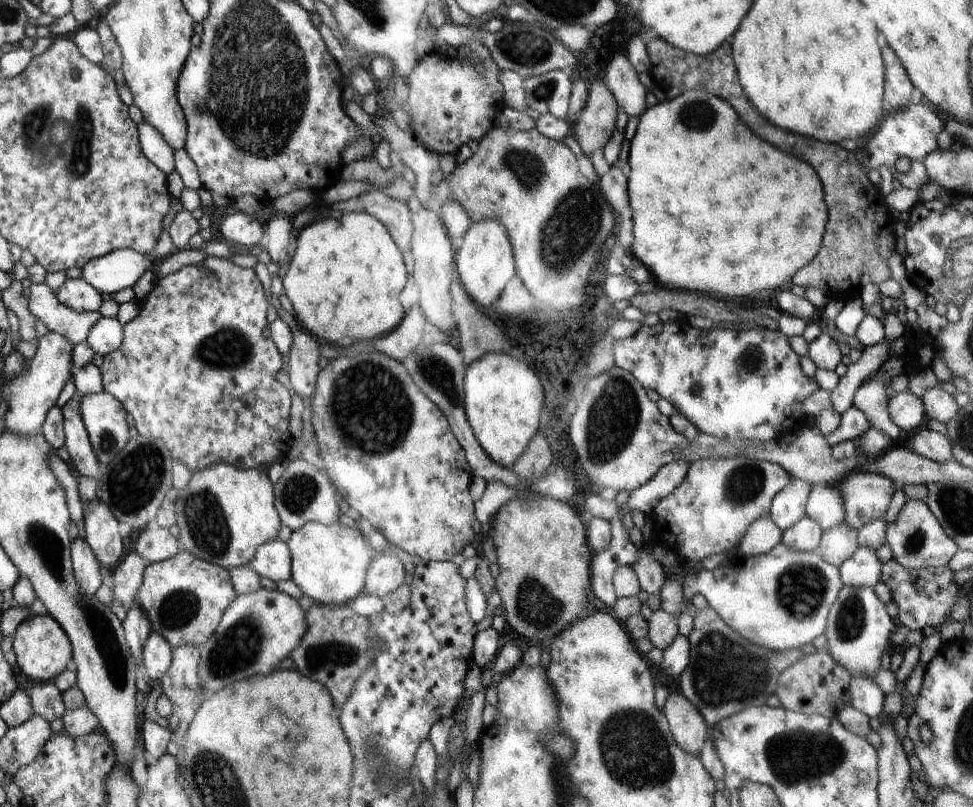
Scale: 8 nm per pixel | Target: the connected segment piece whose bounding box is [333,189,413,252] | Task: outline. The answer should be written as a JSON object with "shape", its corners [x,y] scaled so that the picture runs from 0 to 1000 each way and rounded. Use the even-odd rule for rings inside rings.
{"shape":[[[384,234],[346,250],[342,258],[357,264],[378,264],[393,275],[413,312],[422,310],[424,283],[419,253]]]}

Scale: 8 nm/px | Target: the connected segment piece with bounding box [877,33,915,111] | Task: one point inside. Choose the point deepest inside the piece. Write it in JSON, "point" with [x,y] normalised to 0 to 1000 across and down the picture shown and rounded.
{"point":[922,109]}

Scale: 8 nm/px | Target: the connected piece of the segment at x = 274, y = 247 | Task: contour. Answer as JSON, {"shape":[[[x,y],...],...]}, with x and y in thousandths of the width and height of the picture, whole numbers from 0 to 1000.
{"shape":[[[282,270],[271,276],[272,300],[270,306],[277,316],[279,323],[294,327],[296,323],[296,302],[300,290],[301,270]]]}

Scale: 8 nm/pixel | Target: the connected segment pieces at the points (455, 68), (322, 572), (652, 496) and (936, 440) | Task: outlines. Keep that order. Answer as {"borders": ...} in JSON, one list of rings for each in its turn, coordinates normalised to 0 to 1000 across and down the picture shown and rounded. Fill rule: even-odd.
{"borders":[[[[484,51],[481,56],[483,58],[483,73],[479,77],[475,77],[473,72],[462,72],[458,67],[454,67],[453,64],[445,64],[439,68],[436,68],[434,72],[431,73],[431,79],[423,89],[417,95],[419,99],[419,124],[417,125],[417,136],[419,138],[420,143],[423,145],[422,151],[422,161],[425,162],[428,166],[428,171],[433,180],[436,180],[441,187],[444,186],[449,192],[453,191],[469,191],[476,181],[483,176],[483,173],[493,173],[504,160],[508,159],[509,145],[517,134],[517,107],[516,103],[512,99],[511,89],[514,87],[513,82],[508,77],[504,63],[491,51]],[[489,79],[493,79],[498,86],[496,90],[494,90],[488,82]]],[[[316,647],[303,657],[294,673],[299,686],[300,719],[325,748],[345,751],[362,747],[366,740],[374,736],[375,716],[378,703],[385,689],[378,672],[374,670],[372,660],[366,653],[359,653],[349,647],[342,651]]],[[[696,568],[682,576],[662,602],[655,605],[643,621],[647,634],[650,631],[668,637],[678,618],[693,610],[693,606],[703,595],[709,570]]],[[[948,532],[941,535],[940,540],[927,544],[926,549],[946,565],[965,574],[979,568],[978,551],[974,542],[958,532]]]]}

